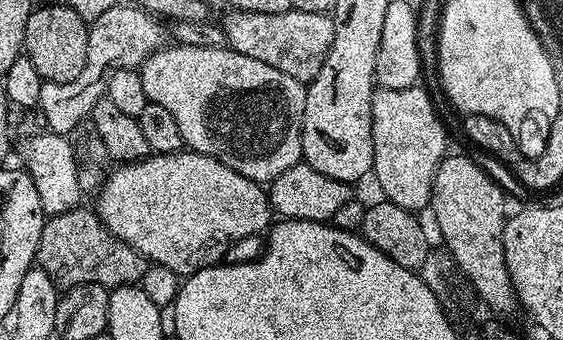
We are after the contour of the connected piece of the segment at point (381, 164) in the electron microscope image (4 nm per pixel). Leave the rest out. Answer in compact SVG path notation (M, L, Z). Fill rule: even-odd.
M420 84L412 85L406 89L382 89L377 87L374 88L373 98L371 99L371 131L373 132L372 180L377 180L377 185L381 188L380 196L384 198L384 200L395 203L404 209L412 209L414 211L421 211L421 208L424 210L426 206L428 206L431 195L433 194L433 180L437 174L437 169L447 156L447 150L445 150L445 125L441 122L441 117L437 114L437 109L433 106L433 101L429 98L428 91L421 88L422 86Z

